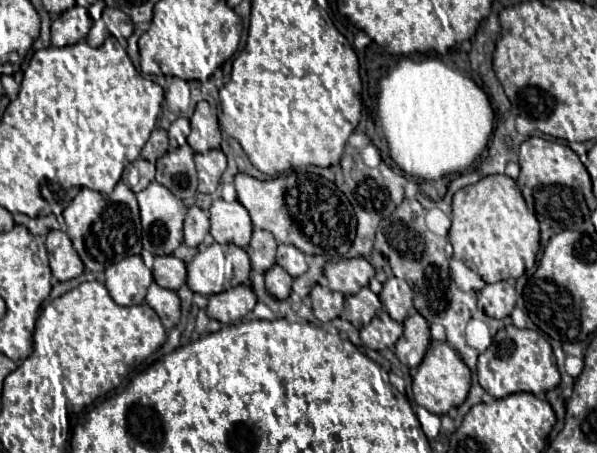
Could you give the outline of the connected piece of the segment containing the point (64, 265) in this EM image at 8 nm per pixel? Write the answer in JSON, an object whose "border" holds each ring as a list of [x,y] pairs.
{"border":[[[50,231],[46,237],[46,249],[52,275],[58,281],[70,281],[84,273],[84,263],[80,261],[70,237],[64,231]]]}

